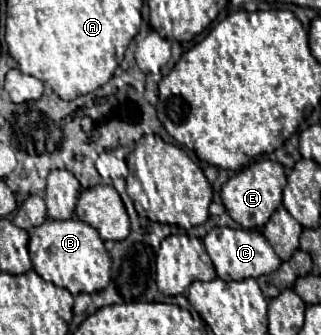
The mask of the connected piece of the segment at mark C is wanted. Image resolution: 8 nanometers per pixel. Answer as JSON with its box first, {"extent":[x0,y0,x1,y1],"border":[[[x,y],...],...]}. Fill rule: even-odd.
{"extent":[204,227,282,281],"border":[[[214,227],[206,233],[204,237],[204,247],[216,267],[216,275],[224,281],[240,281],[254,277],[258,279],[260,275],[274,273],[282,261],[280,257],[272,251],[272,245],[264,239],[264,235],[256,229],[230,229],[230,227]]]}

